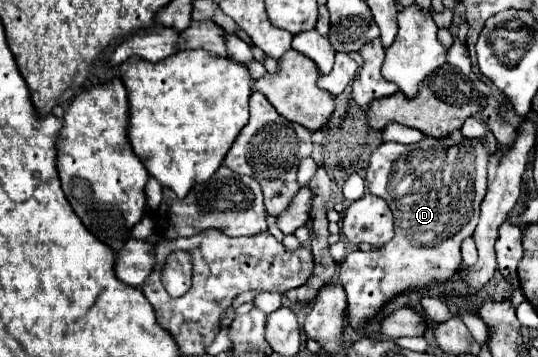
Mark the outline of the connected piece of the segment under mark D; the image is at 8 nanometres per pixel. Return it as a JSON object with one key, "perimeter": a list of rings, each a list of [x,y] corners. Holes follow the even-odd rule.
{"perimeter":[[[454,133],[442,139],[424,137],[422,141],[410,145],[382,143],[372,153],[366,175],[366,183],[370,183],[370,193],[354,201],[344,211],[344,227],[342,227],[350,243],[356,245],[370,243],[378,247],[384,245],[382,249],[370,253],[352,251],[340,263],[340,283],[348,283],[348,317],[354,327],[358,327],[368,317],[376,315],[380,307],[394,295],[408,289],[432,287],[434,283],[448,281],[454,275],[454,271],[462,263],[460,245],[476,229],[476,221],[480,215],[480,201],[484,199],[486,193],[486,177],[488,177],[486,169],[488,169],[488,149],[478,139],[466,139],[464,135],[456,137]],[[392,213],[396,213],[396,235],[392,225]]]}

